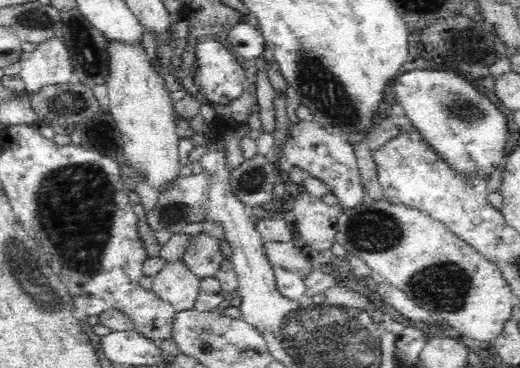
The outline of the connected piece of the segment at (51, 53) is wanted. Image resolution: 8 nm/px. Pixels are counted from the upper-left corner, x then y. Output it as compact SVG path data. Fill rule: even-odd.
M55 36L39 43L34 51L24 52L20 57L19 63L22 66L22 71L18 75L26 86L23 93L25 96L37 95L40 90L48 85L62 84L75 80L74 69L66 44L62 39Z

